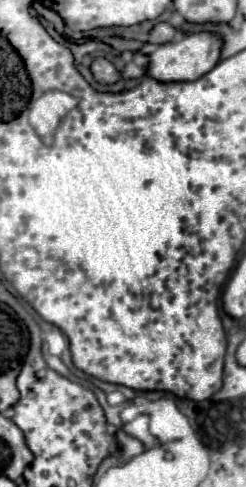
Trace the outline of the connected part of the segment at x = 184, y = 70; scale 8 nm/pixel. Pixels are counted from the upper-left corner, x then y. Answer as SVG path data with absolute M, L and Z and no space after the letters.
M194 33L184 37L182 41L170 41L160 45L150 57L148 57L148 67L146 75L160 81L160 83L170 83L170 81L196 81L202 75L206 75L220 59L220 39L210 33Z

